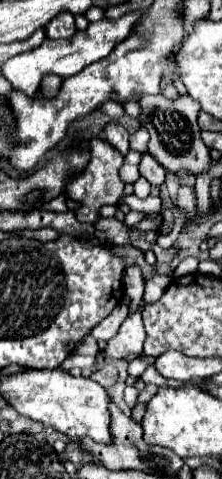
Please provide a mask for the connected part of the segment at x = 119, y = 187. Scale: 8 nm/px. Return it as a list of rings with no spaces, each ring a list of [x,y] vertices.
[[[95,137],[89,141],[89,161],[81,173],[71,177],[67,183],[67,195],[81,203],[81,211],[89,219],[89,223],[95,223],[99,217],[99,209],[103,205],[117,205],[123,195],[123,181],[119,177],[119,167],[123,165],[123,155],[117,149],[111,149],[107,141]]]

